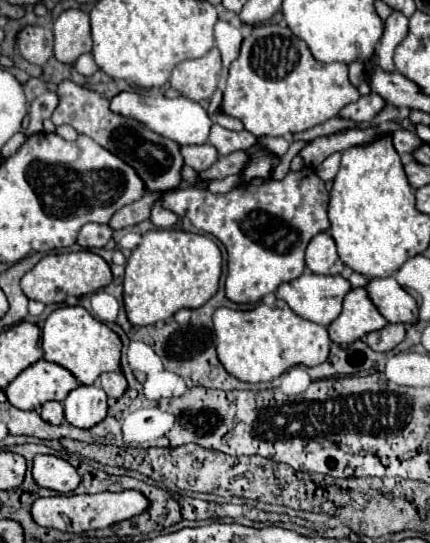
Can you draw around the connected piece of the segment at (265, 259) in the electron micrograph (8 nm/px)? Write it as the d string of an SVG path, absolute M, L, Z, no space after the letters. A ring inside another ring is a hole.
M303 166L297 172L289 172L283 180L265 180L265 184L241 184L235 190L227 194L213 194L205 188L187 186L179 188L175 192L169 192L163 196L163 206L173 210L179 216L185 216L197 226L199 230L205 230L207 234L213 234L223 242L227 248L227 280L225 280L225 292L231 302L237 304L255 304L265 294L271 294L279 288L279 284L295 280L305 270L305 248L309 240L321 232L327 232L331 222L327 218L327 204L329 204L329 192L325 188L325 182L317 176L313 168Z

